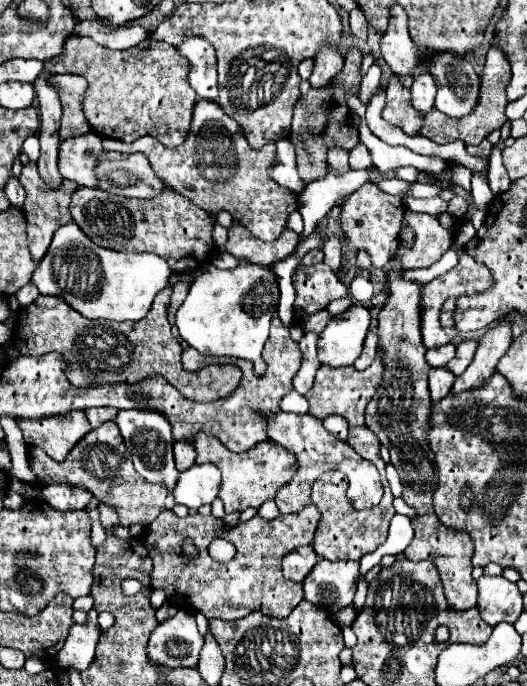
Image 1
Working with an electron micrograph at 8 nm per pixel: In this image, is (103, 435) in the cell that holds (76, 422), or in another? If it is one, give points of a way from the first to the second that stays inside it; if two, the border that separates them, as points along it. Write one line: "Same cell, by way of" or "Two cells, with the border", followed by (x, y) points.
Two cells, with the border (29, 447), (41, 448), (56, 462), (63, 462), (68, 457), (70, 450), (91, 429)

